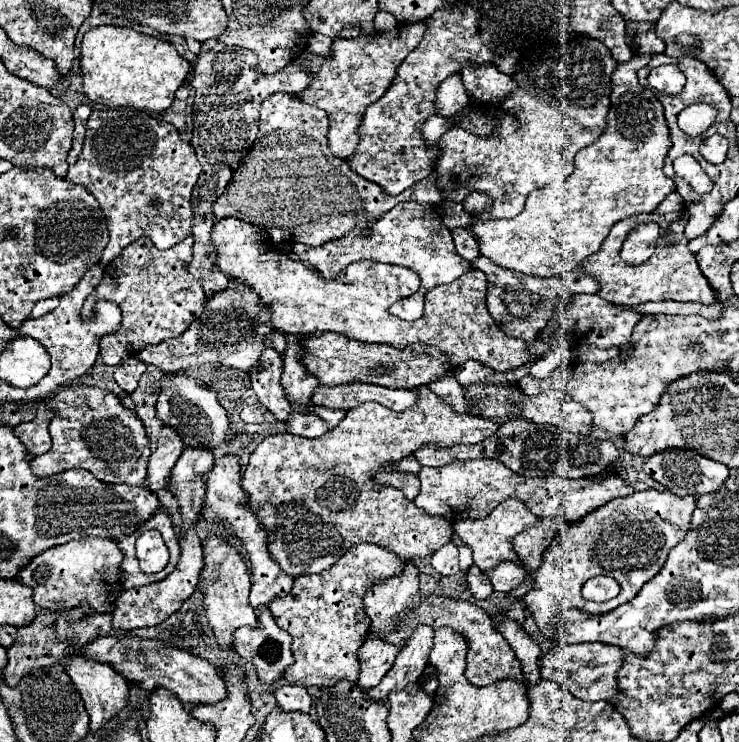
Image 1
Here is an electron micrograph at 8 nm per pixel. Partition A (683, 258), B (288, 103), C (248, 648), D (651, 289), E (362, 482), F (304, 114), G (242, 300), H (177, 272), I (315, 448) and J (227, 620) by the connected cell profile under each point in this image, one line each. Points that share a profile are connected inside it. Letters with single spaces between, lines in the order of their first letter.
A D
B F
C
E I
G
H
J

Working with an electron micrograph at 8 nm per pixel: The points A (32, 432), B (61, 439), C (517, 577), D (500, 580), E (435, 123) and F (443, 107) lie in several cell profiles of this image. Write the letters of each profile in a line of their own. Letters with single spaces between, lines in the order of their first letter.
A
B
C D
E
F

